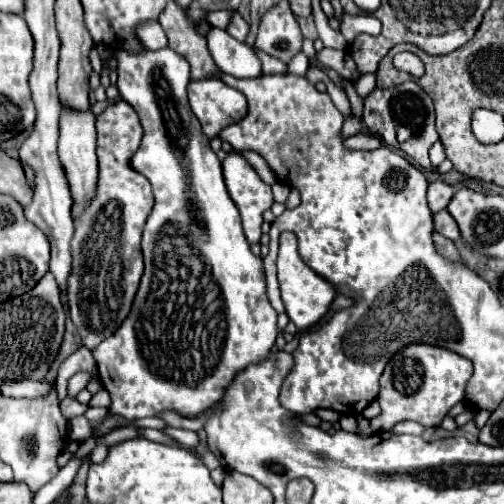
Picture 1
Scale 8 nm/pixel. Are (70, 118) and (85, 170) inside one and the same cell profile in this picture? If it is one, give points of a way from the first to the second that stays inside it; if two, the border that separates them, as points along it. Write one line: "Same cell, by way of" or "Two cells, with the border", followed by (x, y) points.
Same cell, by way of (79, 162)

